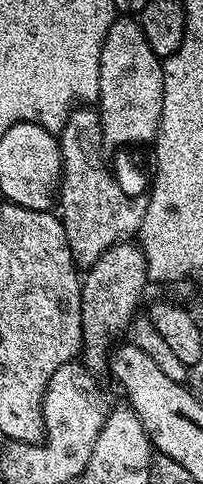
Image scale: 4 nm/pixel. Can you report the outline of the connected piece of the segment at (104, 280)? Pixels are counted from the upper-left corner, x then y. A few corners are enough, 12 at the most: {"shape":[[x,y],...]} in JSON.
{"shape":[[138,242],[113,244],[81,279],[81,363],[106,372],[149,287]]}

